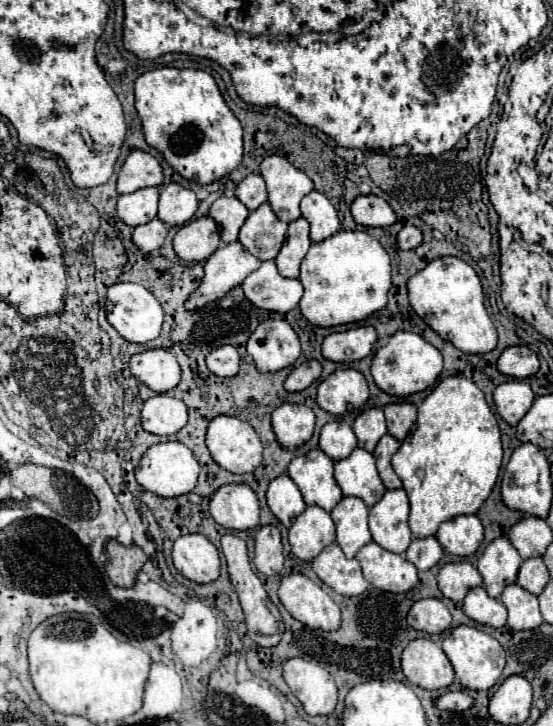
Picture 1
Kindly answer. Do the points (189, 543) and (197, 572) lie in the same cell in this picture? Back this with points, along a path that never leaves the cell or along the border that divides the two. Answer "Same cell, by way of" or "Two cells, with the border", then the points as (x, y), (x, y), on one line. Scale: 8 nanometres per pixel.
Same cell, by way of (197, 558)

